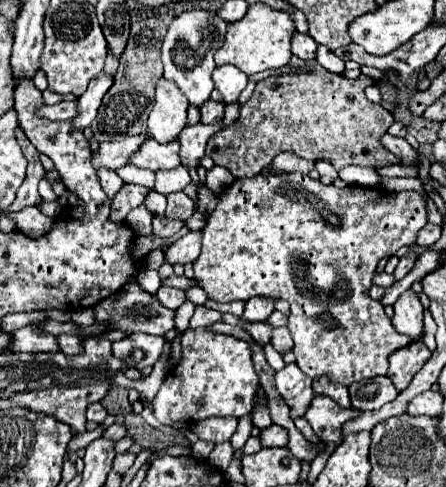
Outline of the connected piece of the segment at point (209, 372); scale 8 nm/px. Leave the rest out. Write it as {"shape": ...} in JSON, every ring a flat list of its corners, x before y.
{"shape":[[207,327,187,329,181,339,183,359,165,377,151,401,153,413,163,425,191,425,207,417,243,417,251,411,259,377,251,363,251,349,245,341,231,335,213,333]]}

